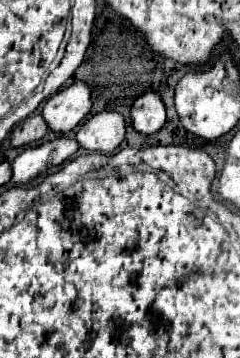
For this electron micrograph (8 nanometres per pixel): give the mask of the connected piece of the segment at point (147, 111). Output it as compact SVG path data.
M149 91L135 99L131 107L131 121L139 133L151 135L165 123L165 103L159 93Z

